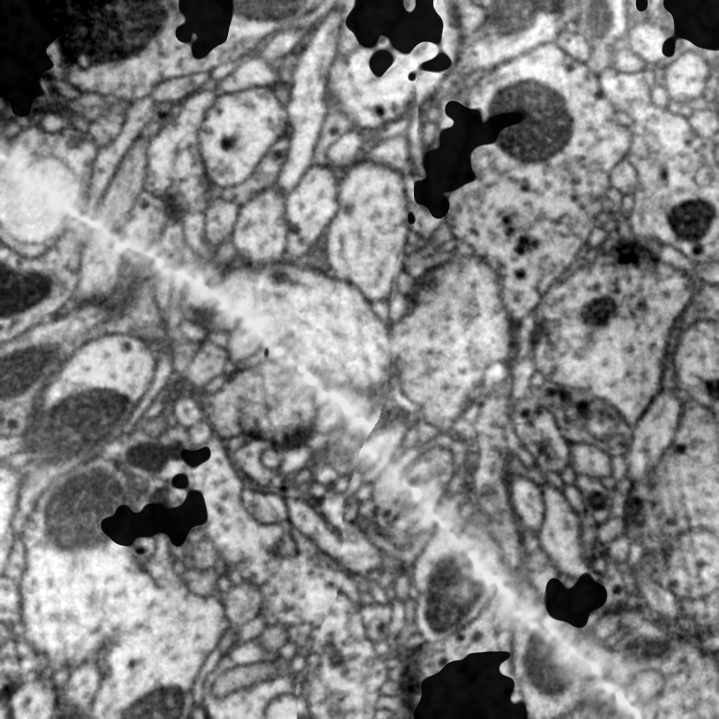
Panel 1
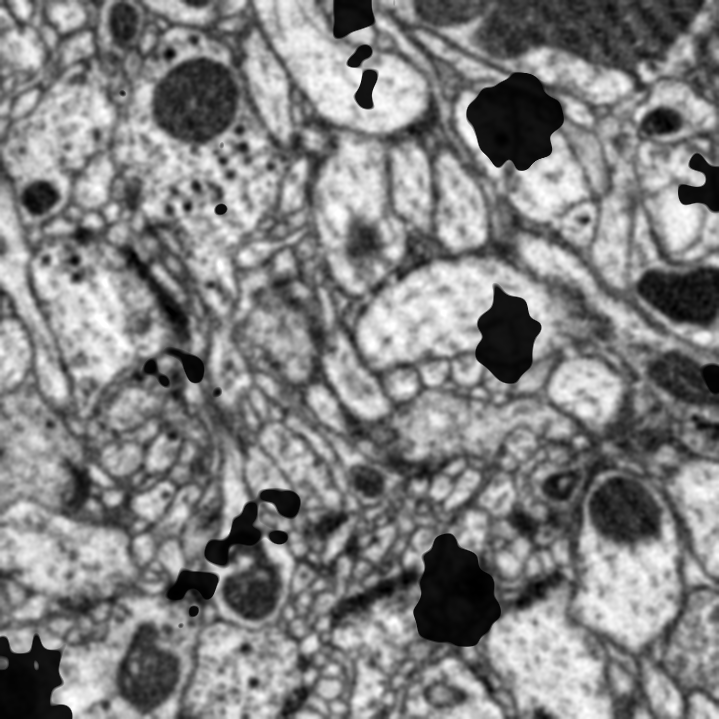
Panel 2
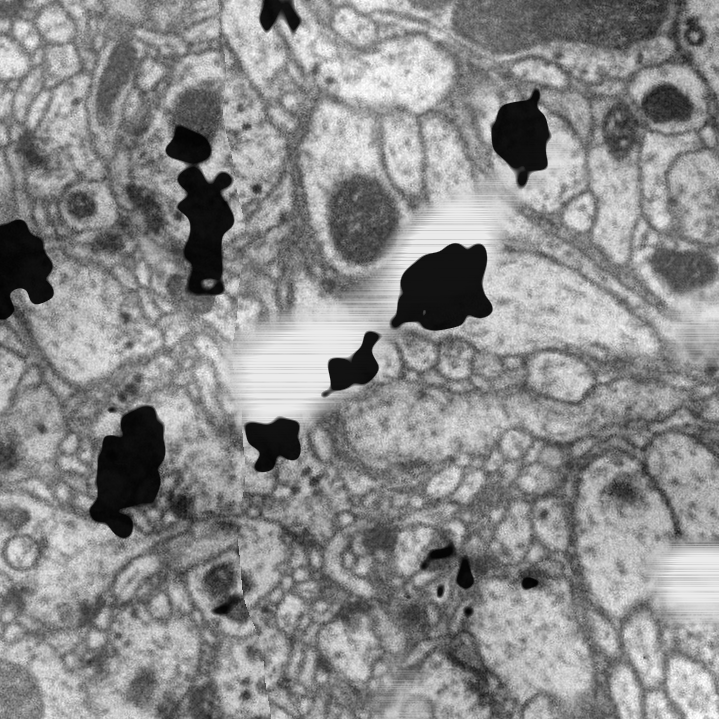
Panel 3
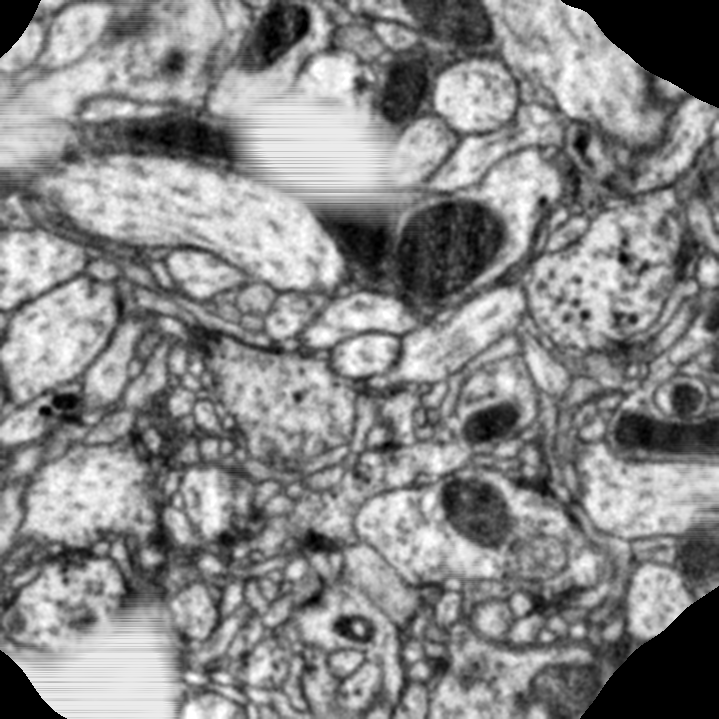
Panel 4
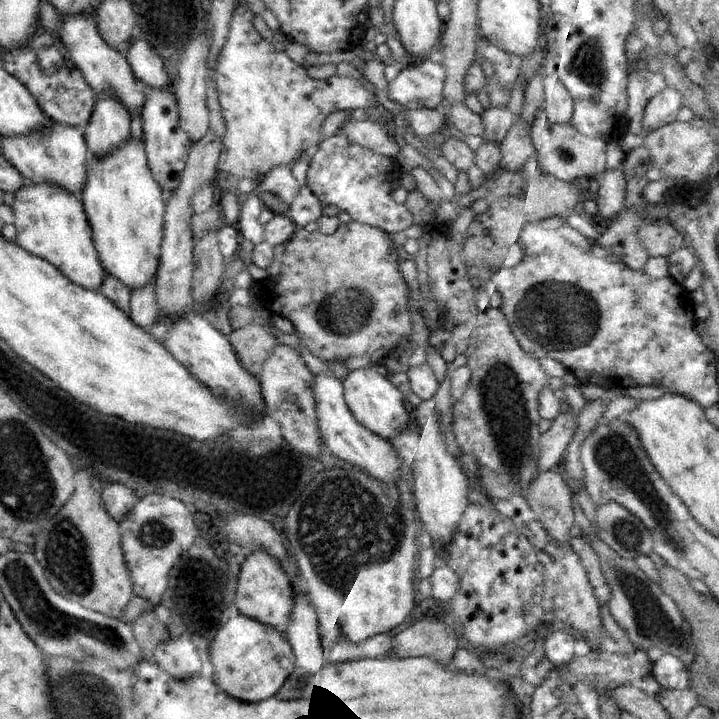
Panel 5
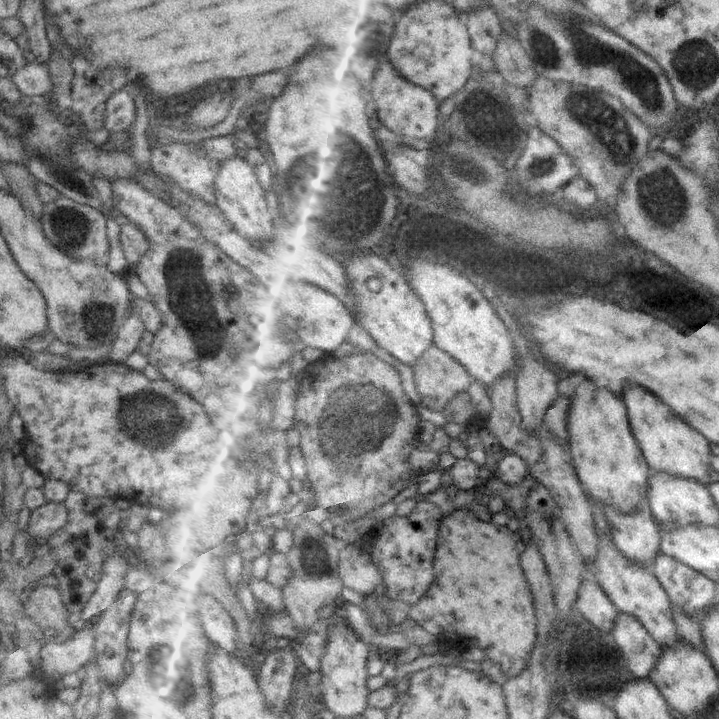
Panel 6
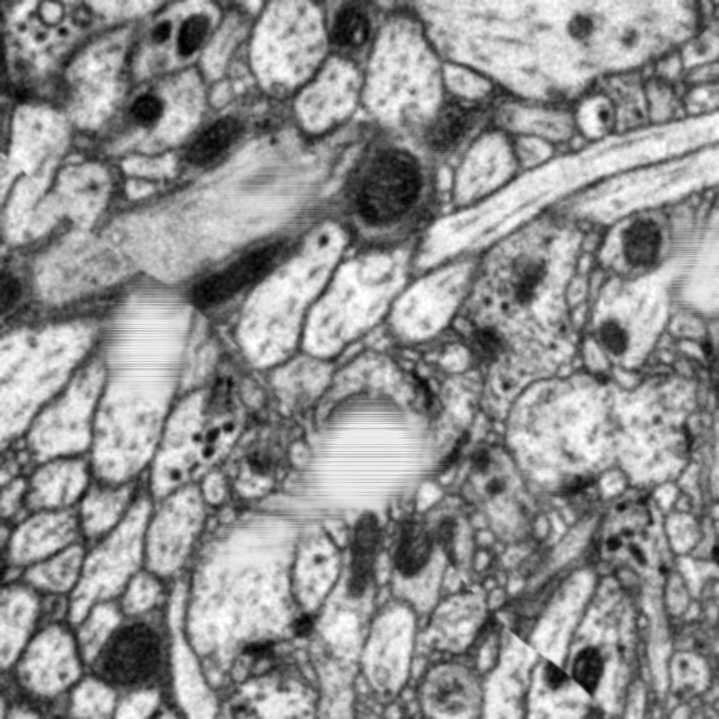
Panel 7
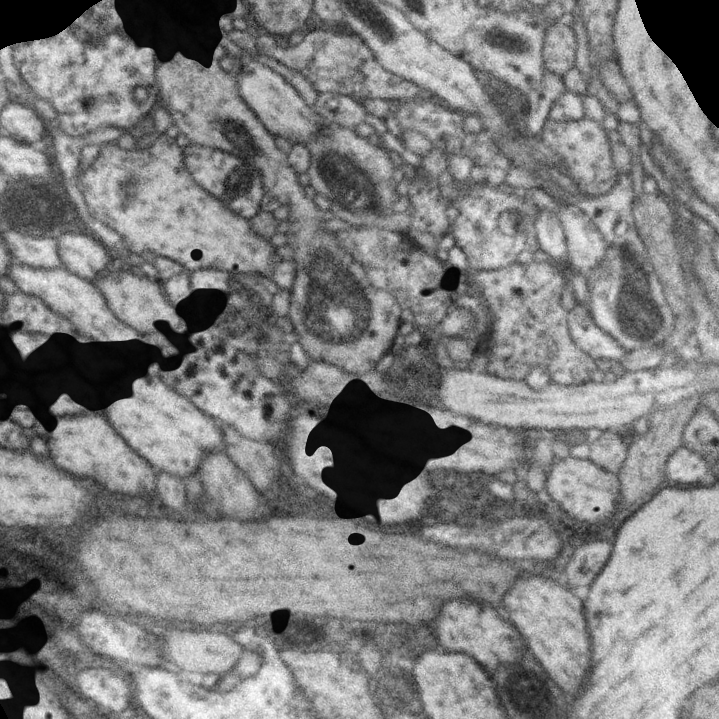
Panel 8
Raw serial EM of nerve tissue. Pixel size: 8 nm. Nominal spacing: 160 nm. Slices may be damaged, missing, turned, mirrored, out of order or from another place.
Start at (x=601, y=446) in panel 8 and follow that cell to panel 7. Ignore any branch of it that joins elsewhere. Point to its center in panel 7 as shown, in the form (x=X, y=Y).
(x=530, y=152)

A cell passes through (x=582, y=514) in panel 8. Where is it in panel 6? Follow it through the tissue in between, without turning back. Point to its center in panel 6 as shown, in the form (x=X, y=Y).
(x=239, y=195)

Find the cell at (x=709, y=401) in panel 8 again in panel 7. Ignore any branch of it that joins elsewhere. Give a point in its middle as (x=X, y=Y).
(x=658, y=95)

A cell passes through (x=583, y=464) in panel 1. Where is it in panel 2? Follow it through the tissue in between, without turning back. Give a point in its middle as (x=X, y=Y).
(x=121, y=461)

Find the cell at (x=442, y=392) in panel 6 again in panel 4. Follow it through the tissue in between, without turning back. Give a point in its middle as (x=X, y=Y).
(x=255, y=298)

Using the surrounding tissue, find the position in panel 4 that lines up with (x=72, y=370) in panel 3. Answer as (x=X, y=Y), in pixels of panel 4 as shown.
(x=590, y=532)

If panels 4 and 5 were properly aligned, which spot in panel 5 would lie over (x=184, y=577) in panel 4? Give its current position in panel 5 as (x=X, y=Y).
(x=377, y=98)

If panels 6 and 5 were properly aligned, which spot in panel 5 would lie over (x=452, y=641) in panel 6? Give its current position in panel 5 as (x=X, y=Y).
(x=309, y=71)

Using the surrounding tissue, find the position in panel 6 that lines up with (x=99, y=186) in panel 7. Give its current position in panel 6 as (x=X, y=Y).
(x=621, y=173)

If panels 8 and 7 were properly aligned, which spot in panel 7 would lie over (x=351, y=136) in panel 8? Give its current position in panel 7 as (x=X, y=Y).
(x=471, y=569)

